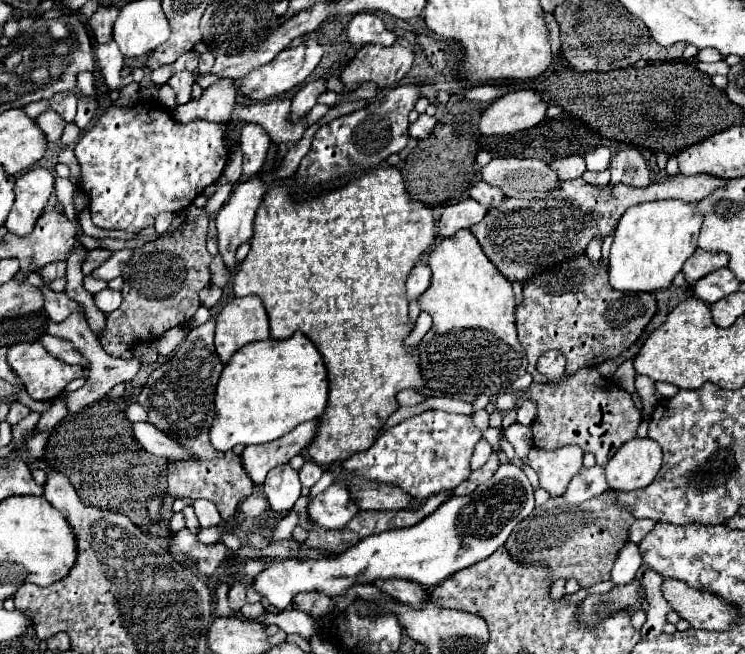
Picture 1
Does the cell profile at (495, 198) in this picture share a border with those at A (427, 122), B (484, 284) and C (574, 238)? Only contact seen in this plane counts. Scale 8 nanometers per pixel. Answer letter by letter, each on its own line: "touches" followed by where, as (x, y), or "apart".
A: apart
B: apart
C: touches (498, 205)

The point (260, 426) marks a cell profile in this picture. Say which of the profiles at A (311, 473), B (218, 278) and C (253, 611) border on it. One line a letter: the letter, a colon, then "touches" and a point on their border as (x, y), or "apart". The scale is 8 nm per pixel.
A: apart
B: apart
C: apart

